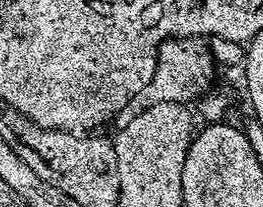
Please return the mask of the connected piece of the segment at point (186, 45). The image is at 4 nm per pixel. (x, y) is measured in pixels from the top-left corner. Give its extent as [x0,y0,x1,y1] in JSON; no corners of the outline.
[124,37,215,118]

